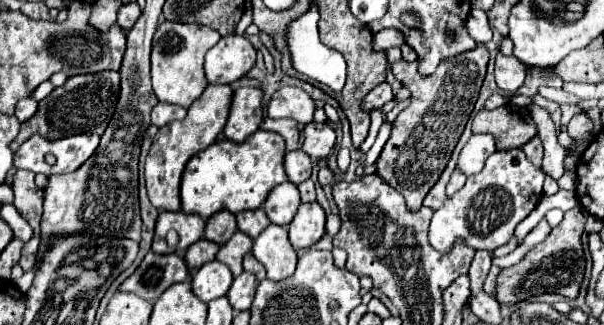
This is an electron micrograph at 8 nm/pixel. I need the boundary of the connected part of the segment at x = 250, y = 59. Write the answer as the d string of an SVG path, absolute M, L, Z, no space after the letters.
M227 35L205 55L209 83L233 83L255 65L255 47L243 35Z

